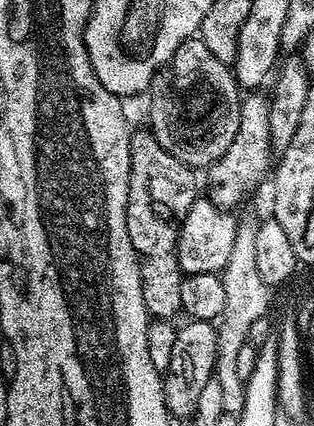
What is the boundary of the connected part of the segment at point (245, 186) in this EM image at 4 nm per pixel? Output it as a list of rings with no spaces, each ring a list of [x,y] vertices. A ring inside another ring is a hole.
[[[247,93],[239,104],[239,128],[233,145],[221,153],[217,162],[206,168],[207,191],[205,198],[213,205],[224,209],[235,209],[243,197],[263,178],[268,178],[273,167],[273,152],[269,141],[269,111],[271,104],[266,94]]]

